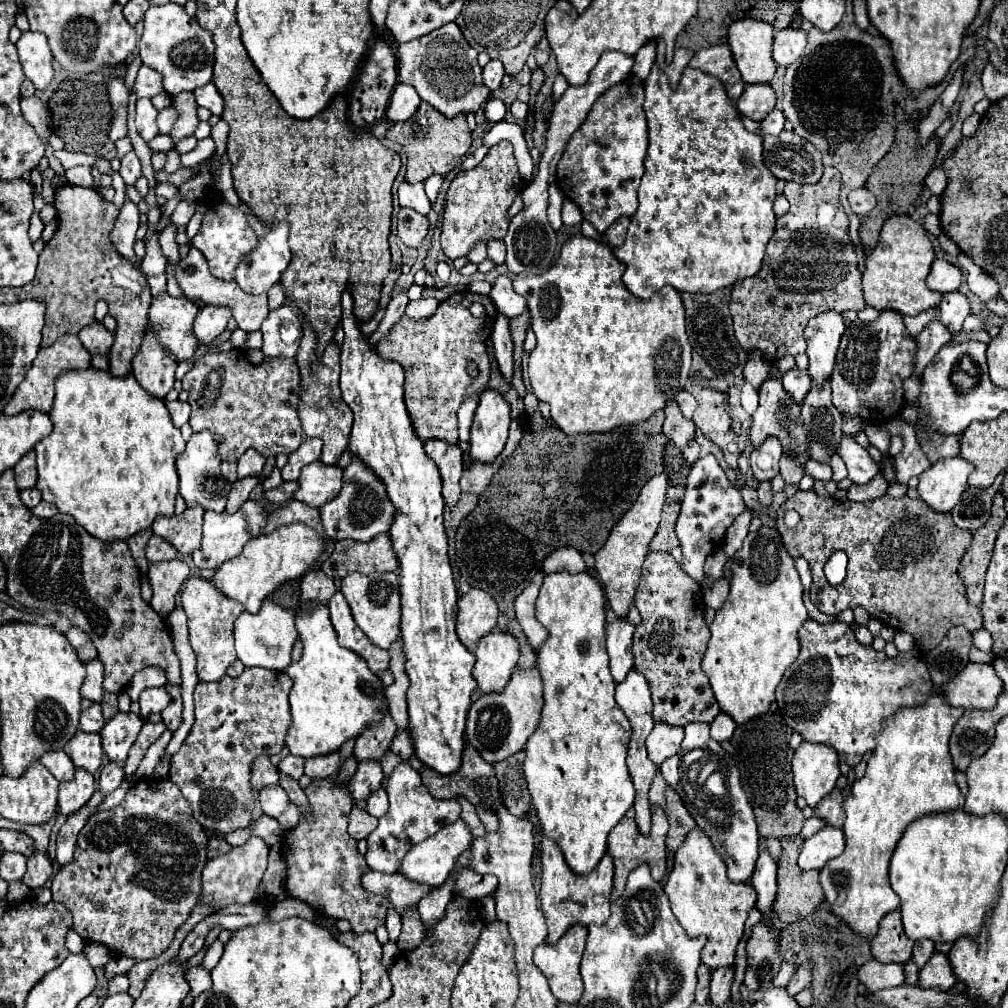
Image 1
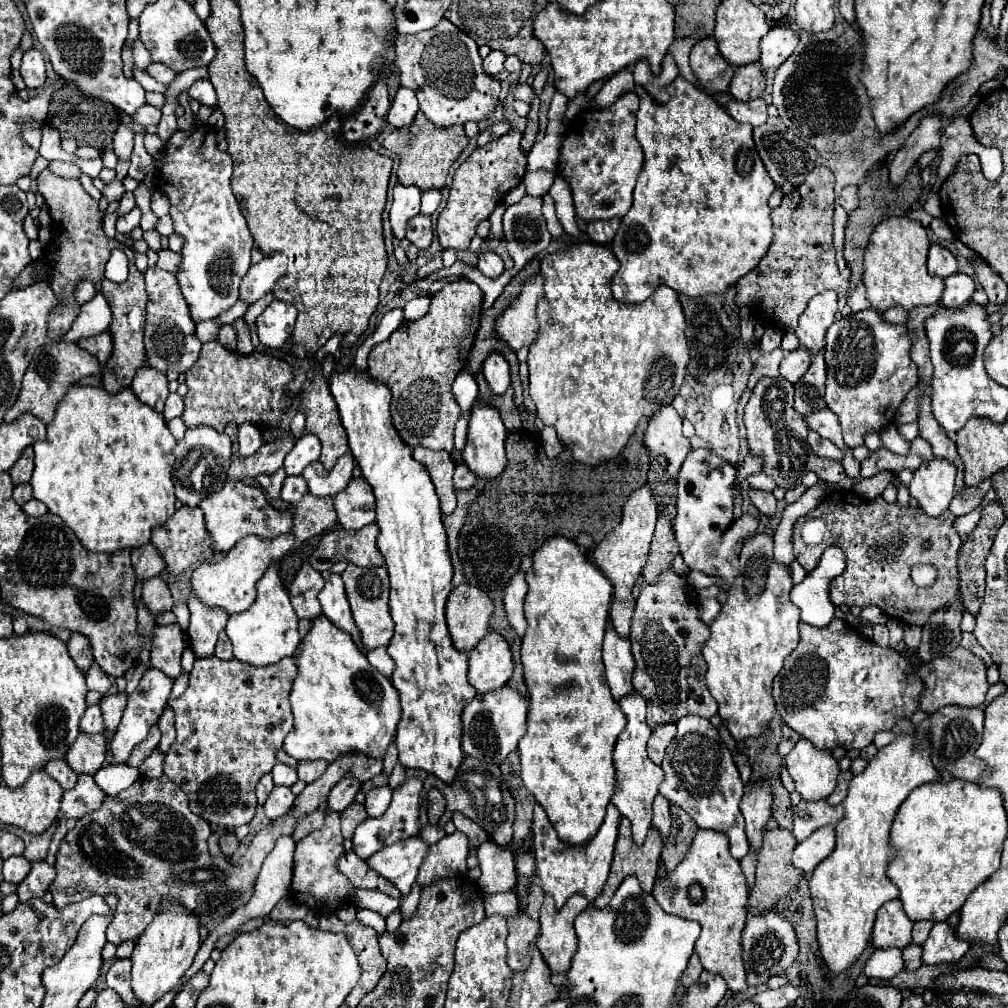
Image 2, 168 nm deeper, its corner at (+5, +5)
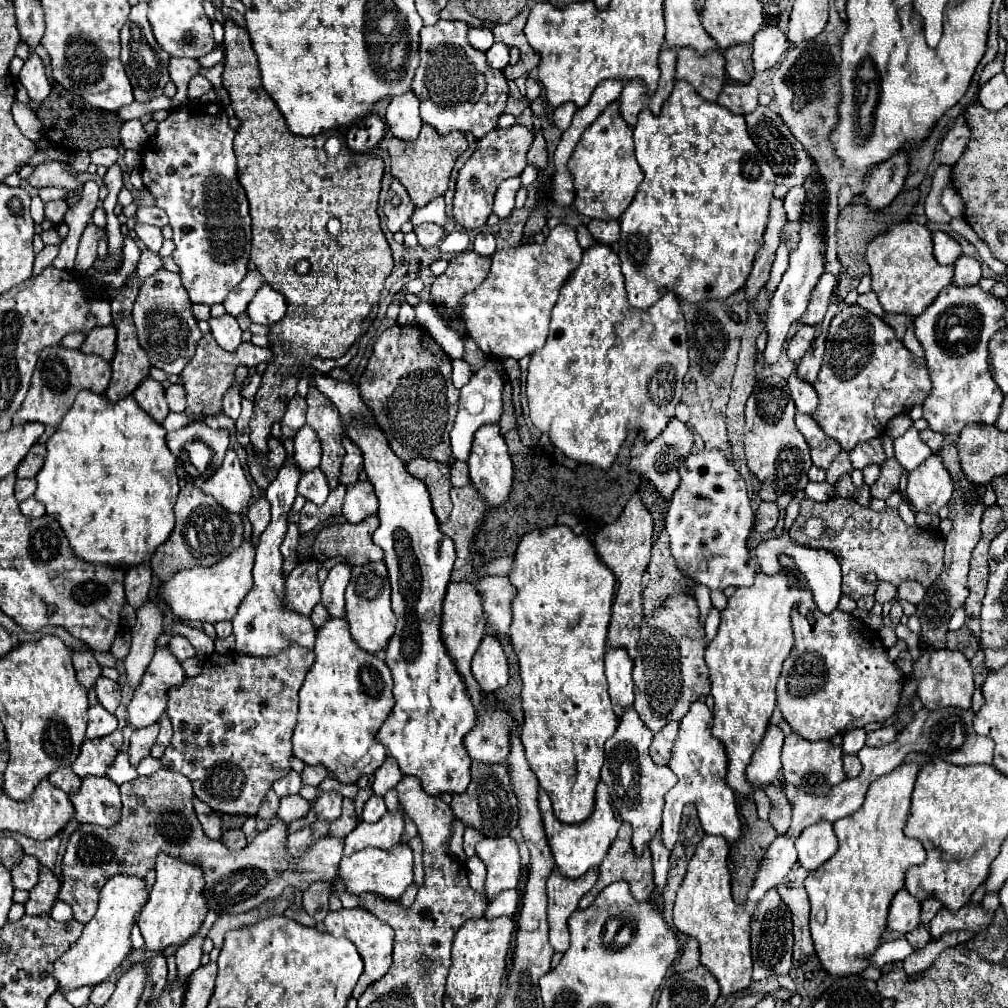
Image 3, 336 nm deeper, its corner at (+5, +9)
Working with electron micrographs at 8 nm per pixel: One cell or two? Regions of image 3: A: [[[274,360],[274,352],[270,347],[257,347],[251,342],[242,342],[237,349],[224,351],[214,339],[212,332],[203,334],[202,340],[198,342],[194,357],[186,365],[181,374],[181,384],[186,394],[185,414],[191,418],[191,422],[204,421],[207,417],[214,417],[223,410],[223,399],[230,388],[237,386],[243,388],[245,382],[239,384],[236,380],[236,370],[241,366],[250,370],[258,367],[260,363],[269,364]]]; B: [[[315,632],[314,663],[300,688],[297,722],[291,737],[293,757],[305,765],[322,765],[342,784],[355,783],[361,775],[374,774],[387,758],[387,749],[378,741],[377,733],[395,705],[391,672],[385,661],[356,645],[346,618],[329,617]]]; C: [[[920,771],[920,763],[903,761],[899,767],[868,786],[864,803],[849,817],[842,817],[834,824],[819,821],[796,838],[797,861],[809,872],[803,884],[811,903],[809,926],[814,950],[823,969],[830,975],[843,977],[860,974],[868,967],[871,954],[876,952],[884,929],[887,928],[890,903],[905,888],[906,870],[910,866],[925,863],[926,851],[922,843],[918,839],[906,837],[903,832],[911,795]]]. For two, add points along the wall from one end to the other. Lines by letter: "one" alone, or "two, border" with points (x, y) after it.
A: one
B: one
C: two, border (833, 824), (838, 844), (837, 849), (824, 862), (809, 872)

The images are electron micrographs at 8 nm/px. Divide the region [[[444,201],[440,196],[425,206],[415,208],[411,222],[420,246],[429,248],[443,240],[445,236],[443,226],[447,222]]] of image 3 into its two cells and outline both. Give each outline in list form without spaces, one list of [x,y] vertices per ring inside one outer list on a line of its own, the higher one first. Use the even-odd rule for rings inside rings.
[[[442,196],[433,199],[425,206],[415,208],[411,218],[412,225],[421,225],[421,223],[436,223],[444,226],[447,222],[447,214],[445,213],[445,202]]]
[[[421,223],[413,227],[413,232],[416,234],[417,241],[420,246],[429,248],[433,245],[439,244],[445,236],[443,226],[436,223]]]

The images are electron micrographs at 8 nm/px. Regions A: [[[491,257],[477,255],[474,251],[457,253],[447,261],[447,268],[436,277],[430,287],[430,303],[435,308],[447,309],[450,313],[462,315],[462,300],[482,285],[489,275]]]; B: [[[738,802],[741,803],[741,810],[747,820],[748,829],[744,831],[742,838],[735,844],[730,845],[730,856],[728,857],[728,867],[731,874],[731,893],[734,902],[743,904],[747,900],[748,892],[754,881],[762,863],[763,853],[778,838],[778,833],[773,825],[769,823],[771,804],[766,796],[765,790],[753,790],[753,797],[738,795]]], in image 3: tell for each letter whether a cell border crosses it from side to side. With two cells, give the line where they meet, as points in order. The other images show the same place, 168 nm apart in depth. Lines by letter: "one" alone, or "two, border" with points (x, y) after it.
A: one
B: two, border (753, 797), (752, 800), (756, 805), (756, 813), (762, 819), (768, 820)

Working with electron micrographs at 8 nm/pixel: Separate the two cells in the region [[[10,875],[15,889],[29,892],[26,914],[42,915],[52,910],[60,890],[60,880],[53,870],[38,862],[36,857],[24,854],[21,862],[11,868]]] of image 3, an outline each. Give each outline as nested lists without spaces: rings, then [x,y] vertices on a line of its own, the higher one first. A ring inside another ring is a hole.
[[[24,854],[21,862],[14,864],[10,870],[13,887],[30,892],[38,882],[40,864],[36,857]]]
[[[40,864],[38,882],[30,889],[28,900],[25,903],[25,912],[28,915],[42,915],[52,910],[60,890],[60,880],[53,870]]]

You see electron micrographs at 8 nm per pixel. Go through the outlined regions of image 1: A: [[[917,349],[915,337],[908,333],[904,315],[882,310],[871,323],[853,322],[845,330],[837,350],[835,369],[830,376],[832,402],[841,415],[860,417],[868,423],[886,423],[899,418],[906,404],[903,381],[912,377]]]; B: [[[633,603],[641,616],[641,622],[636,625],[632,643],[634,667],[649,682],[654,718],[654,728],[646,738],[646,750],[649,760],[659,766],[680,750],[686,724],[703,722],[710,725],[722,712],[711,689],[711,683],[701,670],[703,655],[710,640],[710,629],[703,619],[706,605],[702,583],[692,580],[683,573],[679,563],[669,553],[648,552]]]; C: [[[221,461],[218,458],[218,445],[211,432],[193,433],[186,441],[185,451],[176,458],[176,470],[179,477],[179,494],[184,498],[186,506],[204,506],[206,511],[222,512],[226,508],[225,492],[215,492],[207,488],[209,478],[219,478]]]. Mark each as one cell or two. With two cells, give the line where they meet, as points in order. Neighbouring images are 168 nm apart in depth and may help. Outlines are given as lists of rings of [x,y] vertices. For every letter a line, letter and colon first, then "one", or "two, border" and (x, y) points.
A: one
B: two, border (654, 723), (664, 722), (683, 727)
C: one

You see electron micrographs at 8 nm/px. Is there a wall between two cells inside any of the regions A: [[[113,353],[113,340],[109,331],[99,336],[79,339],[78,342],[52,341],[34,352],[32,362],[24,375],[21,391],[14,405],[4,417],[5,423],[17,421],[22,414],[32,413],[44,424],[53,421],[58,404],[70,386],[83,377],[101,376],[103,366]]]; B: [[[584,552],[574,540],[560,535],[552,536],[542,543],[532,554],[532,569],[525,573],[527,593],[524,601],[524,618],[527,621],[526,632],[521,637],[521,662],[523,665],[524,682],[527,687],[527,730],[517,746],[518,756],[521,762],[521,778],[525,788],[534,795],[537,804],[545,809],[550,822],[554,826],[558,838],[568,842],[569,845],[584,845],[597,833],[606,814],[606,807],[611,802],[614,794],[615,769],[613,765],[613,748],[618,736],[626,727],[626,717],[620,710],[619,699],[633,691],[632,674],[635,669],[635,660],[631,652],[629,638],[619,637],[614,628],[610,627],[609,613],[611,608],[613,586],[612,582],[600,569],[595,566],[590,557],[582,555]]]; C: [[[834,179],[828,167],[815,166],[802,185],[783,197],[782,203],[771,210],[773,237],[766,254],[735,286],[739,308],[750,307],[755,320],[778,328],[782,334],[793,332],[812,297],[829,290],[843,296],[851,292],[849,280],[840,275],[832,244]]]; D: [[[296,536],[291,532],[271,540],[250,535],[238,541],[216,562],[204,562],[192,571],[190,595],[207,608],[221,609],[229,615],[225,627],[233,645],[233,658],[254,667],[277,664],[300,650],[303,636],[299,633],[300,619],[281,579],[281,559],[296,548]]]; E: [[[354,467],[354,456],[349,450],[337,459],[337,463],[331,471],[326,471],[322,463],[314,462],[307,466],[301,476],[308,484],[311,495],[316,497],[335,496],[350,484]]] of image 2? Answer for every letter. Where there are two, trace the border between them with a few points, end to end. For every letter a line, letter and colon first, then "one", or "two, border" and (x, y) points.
A: two, border (77, 342), (79, 346), (91, 353), (103, 365)
B: two, border (609, 626), (605, 630), (602, 640), (602, 661), (607, 687), (611, 697), (618, 702)
C: one
D: two, border (280, 562), (275, 561), (257, 581), (256, 595), (250, 606), (241, 612), (229, 615)
E: one

